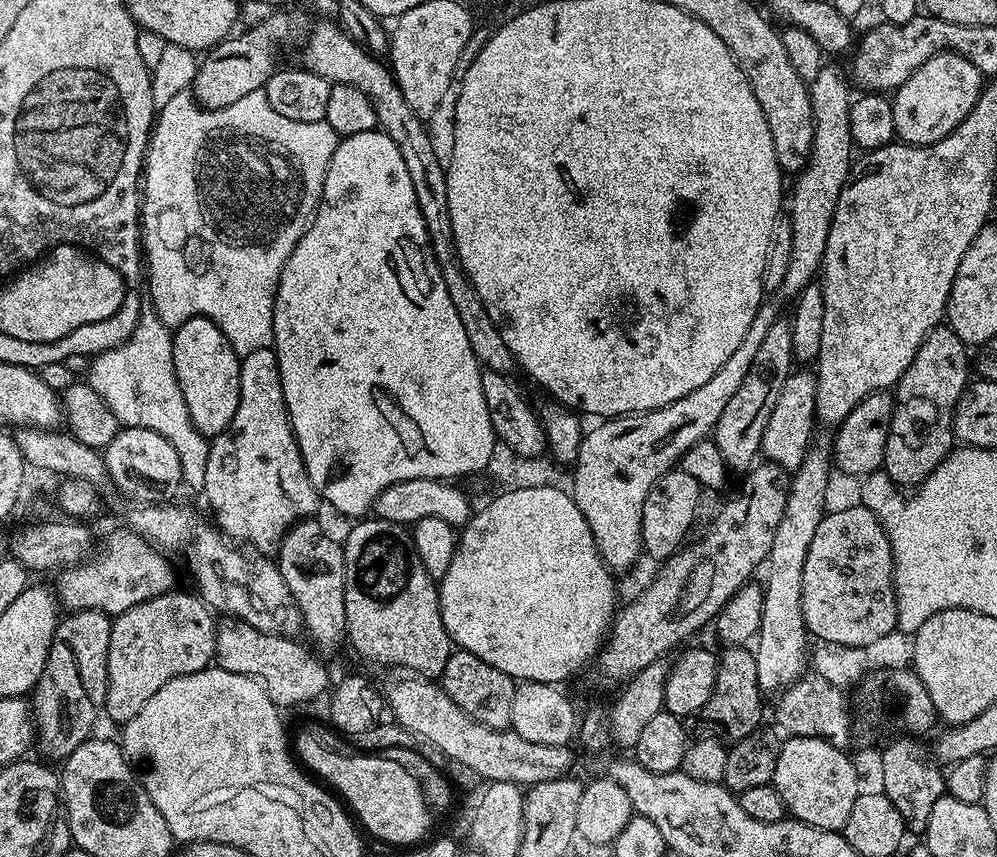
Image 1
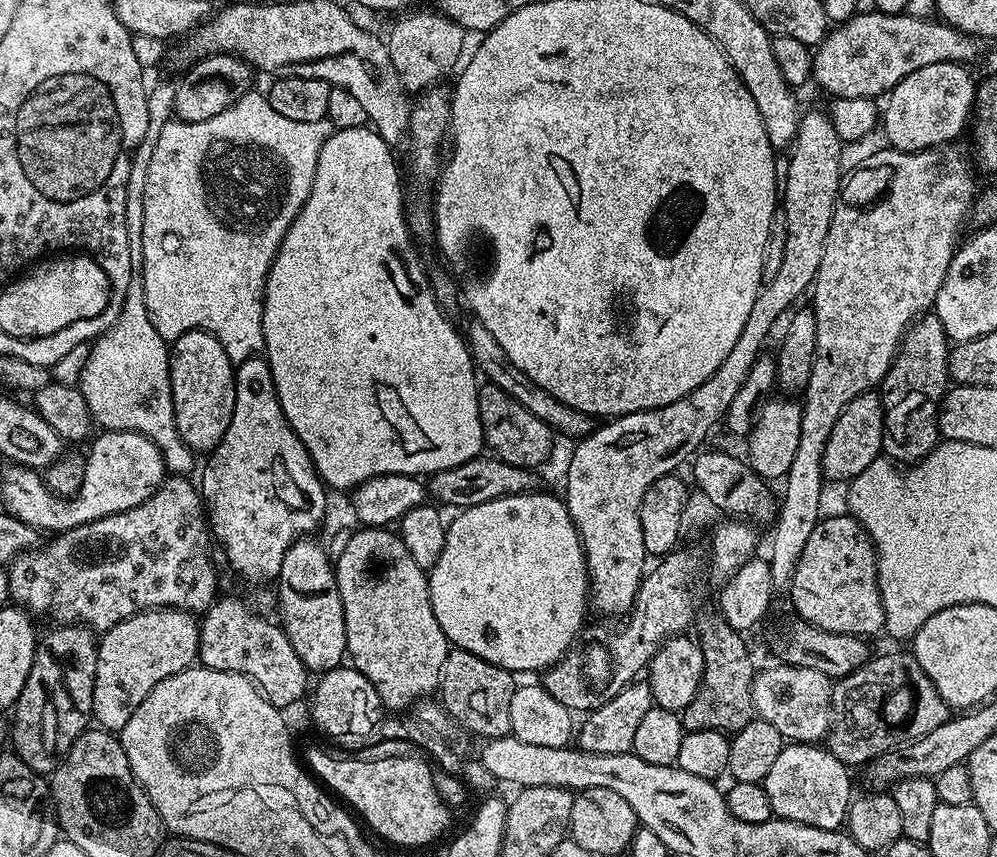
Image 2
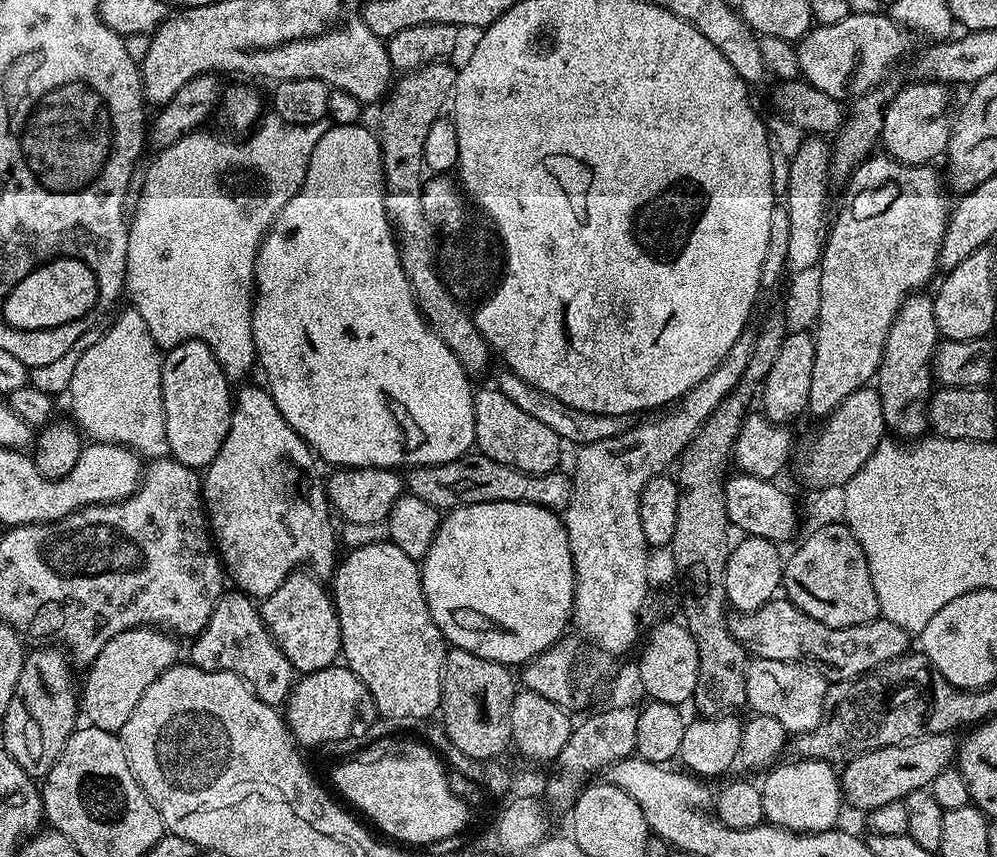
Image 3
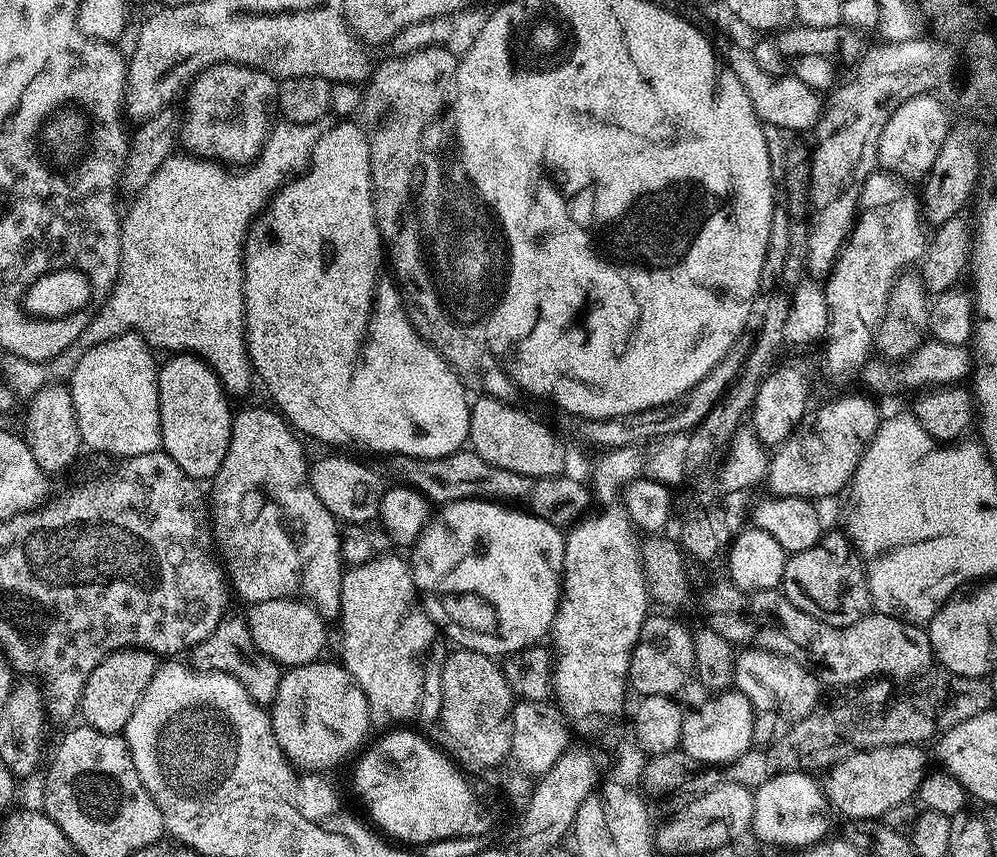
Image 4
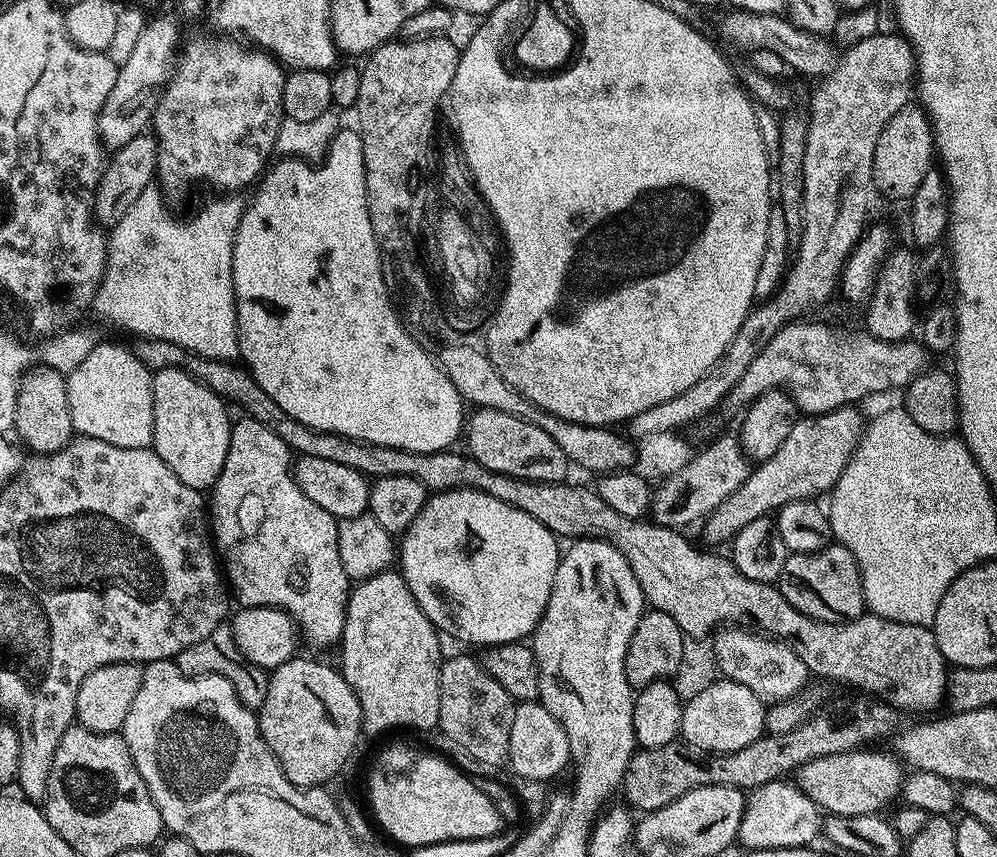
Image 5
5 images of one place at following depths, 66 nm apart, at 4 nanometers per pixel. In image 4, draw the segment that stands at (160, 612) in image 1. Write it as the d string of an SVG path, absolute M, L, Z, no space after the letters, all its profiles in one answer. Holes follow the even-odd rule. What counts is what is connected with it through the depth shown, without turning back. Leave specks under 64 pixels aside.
M120 648L117 652L111 652L106 658L102 658L102 662L94 666L90 678L86 678L86 686L80 695L78 712L81 717L84 715L83 723L99 732L123 733L126 722L130 722L130 714L134 714L134 706L138 706L138 698L142 698L146 686L150 686L150 678L154 678L157 667L156 653L148 652L145 648Z

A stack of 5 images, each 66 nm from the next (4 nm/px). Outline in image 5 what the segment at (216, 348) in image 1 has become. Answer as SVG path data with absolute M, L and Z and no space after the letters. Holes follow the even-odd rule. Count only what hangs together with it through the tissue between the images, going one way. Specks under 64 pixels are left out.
M167 368L152 378L154 394L154 434L151 447L178 474L178 482L201 490L211 489L230 450L233 421L228 420L229 405L183 368Z

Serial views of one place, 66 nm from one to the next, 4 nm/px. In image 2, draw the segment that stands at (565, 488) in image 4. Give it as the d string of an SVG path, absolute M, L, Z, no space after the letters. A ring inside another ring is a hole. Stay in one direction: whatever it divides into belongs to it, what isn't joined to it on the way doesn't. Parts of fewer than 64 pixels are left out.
M481 454L470 462L462 462L462 466L450 466L450 470L431 473L426 480L427 495L437 505L449 504L452 510L463 510L482 502L494 502L503 496L535 492L541 484L541 477L533 469L511 465L492 454Z

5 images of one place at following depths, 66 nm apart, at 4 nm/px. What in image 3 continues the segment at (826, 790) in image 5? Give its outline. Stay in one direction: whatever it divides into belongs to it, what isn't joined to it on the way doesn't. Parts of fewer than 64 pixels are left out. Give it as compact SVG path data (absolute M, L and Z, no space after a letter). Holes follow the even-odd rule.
M952 732L942 734L926 734L908 744L898 746L882 746L878 750L870 750L861 756L855 756L843 765L839 773L840 790L845 801L848 800L864 814L872 812L878 806L886 806L886 802L903 800L914 790L928 788L942 770L953 767L958 756L958 740Z

